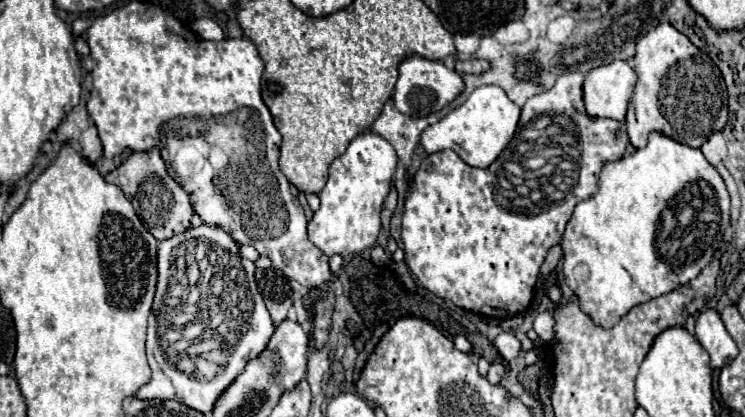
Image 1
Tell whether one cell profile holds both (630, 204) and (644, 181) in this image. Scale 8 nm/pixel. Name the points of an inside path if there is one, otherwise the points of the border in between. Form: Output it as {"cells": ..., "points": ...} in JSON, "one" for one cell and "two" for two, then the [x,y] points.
{"cells":"one","points":[[628,198]]}

